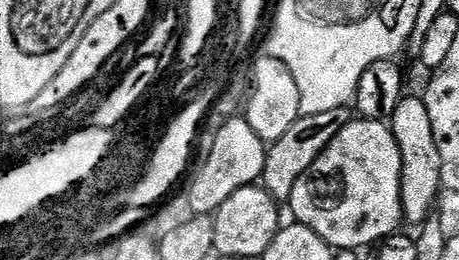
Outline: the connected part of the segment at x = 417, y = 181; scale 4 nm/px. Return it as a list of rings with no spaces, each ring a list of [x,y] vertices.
[[[423,97],[401,98],[398,108],[394,108],[390,125],[394,140],[398,144],[398,152],[402,156],[400,195],[404,209],[403,221],[423,224],[433,217],[435,210],[432,209],[436,206],[436,197],[442,194],[440,185],[442,160],[438,156],[438,144],[434,144],[434,127],[430,125],[430,112],[426,112]]]

